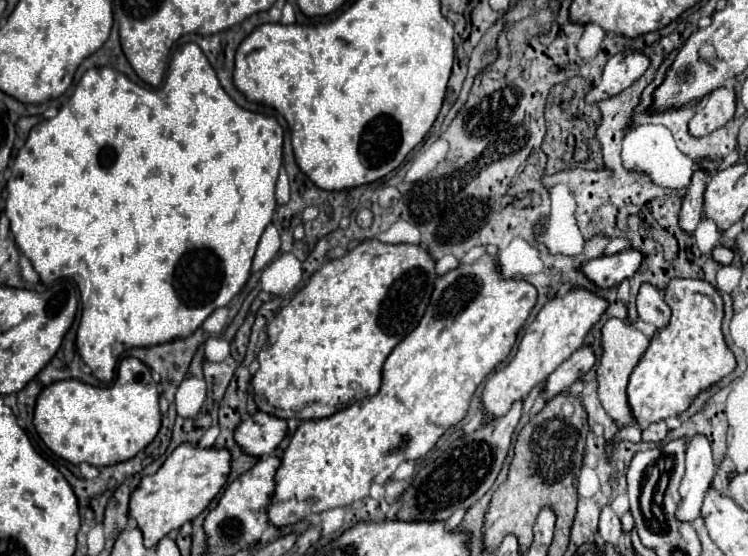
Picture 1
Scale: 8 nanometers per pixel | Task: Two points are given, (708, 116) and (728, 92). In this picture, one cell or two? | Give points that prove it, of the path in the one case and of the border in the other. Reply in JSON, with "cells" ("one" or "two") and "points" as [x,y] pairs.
{"cells":"one","points":[[712,109]]}

